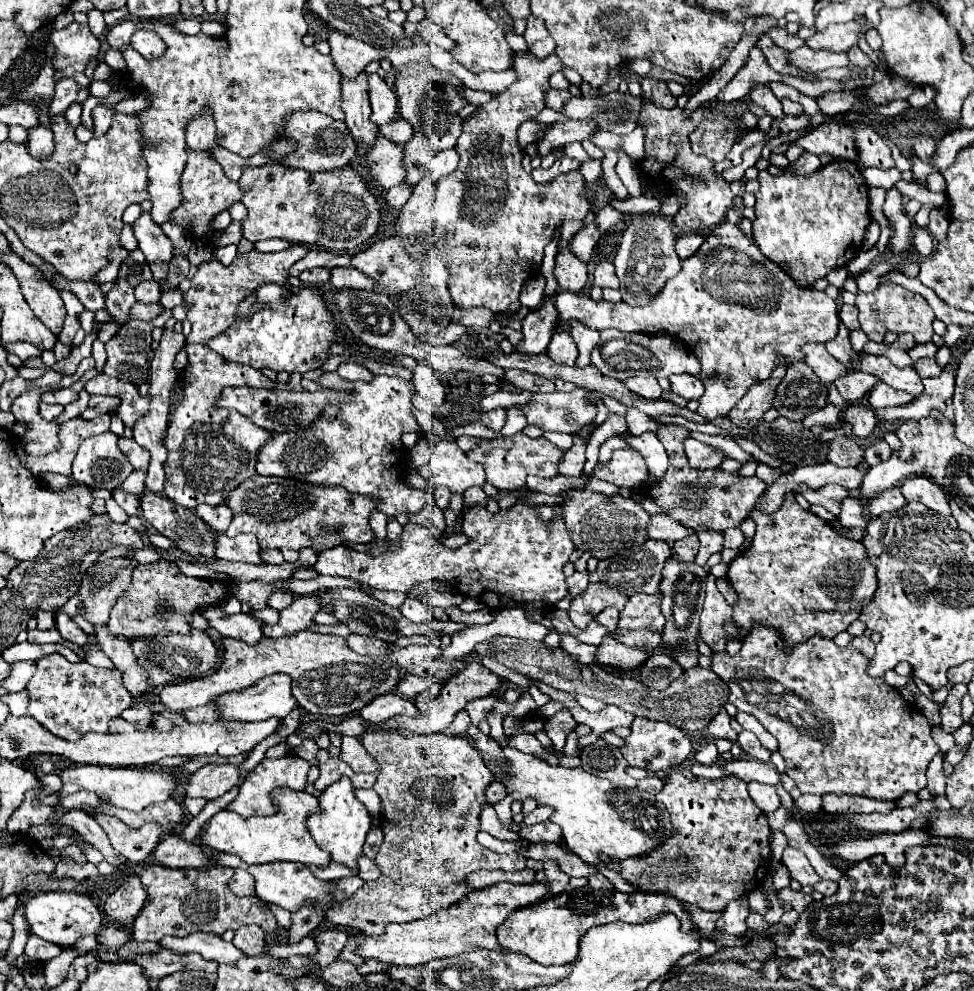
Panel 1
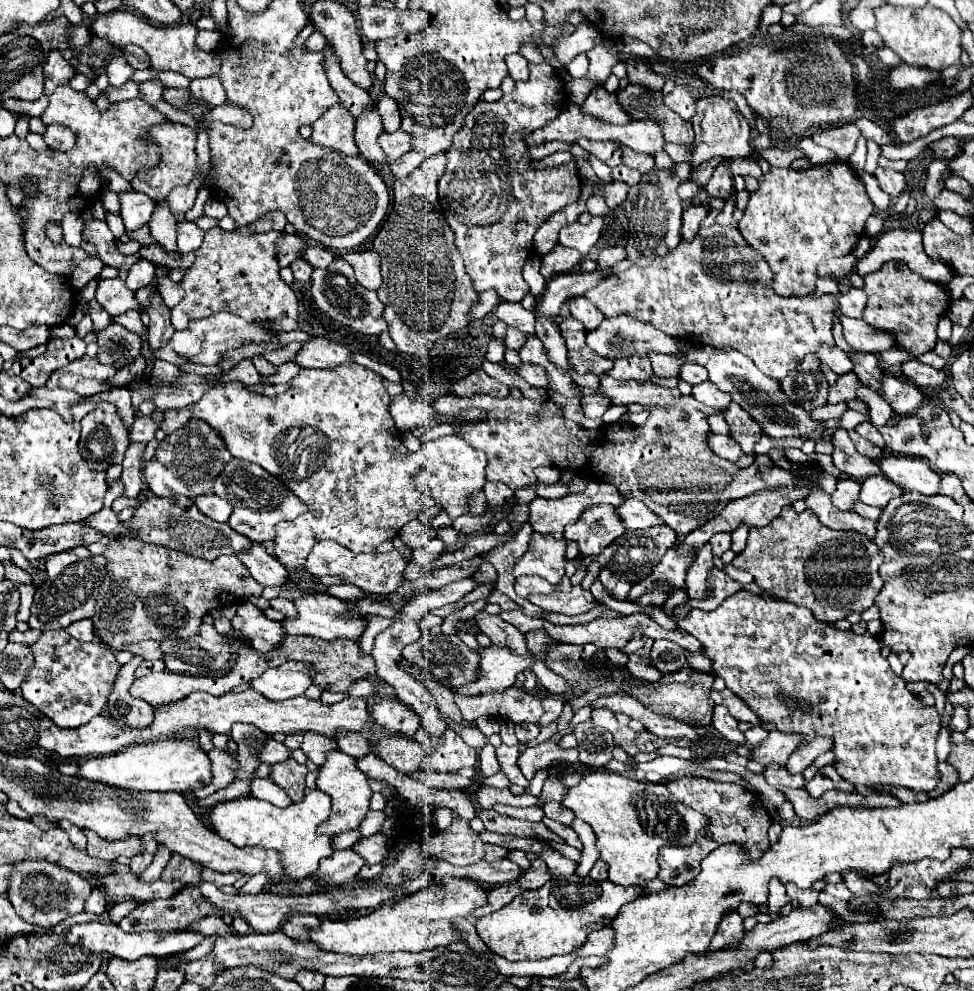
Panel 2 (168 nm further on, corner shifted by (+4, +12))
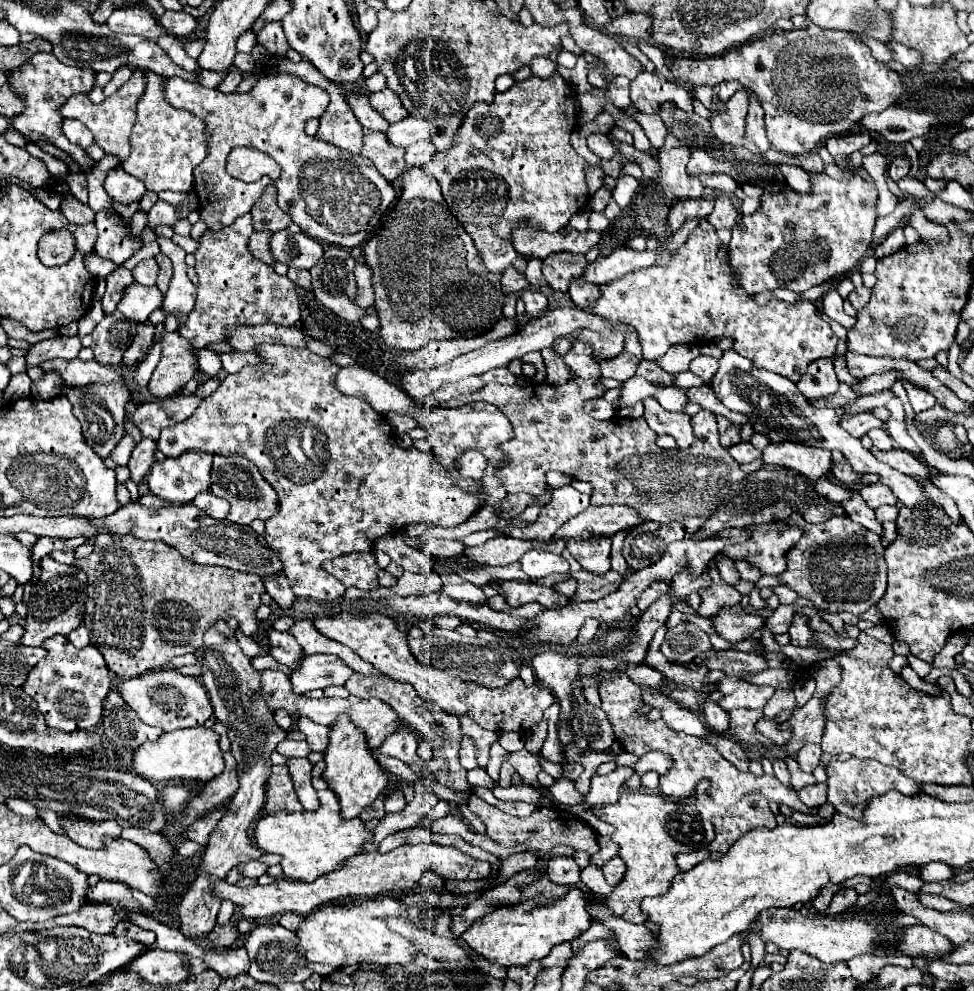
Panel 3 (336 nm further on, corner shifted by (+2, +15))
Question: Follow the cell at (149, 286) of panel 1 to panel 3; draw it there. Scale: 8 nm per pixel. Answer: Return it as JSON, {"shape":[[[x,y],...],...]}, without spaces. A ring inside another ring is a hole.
{"shape":[[[154,258],[142,260],[134,270],[134,278],[142,286],[156,286],[156,276],[158,276],[158,264]]]}

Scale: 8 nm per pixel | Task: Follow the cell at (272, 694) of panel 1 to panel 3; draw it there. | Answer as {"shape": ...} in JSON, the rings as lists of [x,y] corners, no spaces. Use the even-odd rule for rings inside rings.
{"shape":[[[314,654],[304,656],[300,662],[300,668],[292,672],[290,680],[296,694],[304,694],[316,688],[328,688],[328,686],[344,686],[354,670],[344,664],[338,656],[328,654]]]}

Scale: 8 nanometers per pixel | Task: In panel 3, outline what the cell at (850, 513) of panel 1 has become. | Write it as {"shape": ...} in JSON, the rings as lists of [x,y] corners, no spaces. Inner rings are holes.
{"shape":[[[880,506],[876,510],[876,520],[880,524],[884,524],[884,522],[896,522],[896,518],[898,518],[898,508],[896,506]]]}

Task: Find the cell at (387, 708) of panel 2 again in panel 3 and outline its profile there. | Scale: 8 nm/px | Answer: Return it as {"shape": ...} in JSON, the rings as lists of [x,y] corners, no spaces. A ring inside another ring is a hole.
{"shape":[[[402,728],[394,736],[384,740],[384,744],[380,748],[380,754],[398,758],[408,766],[418,766],[420,758],[416,756],[416,746],[418,746],[418,736],[412,730]]]}

